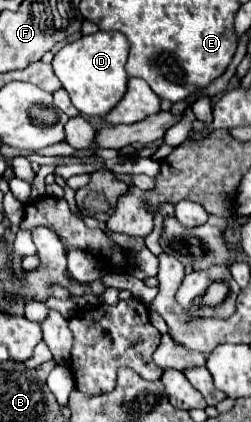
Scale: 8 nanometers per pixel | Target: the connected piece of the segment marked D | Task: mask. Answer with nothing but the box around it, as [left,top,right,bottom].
[53,31,129,117]

